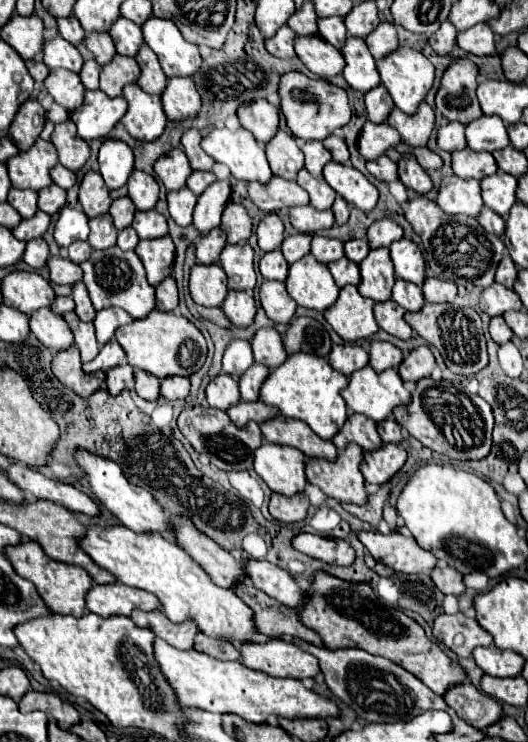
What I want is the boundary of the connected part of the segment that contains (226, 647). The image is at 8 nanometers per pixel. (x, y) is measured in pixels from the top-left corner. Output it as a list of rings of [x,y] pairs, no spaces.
[[[197,632],[197,636],[195,636],[195,650],[205,652],[219,660],[239,660],[239,650],[229,640],[213,638],[203,632]]]

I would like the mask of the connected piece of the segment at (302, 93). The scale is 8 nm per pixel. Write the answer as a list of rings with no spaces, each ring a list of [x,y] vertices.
[[[289,72],[279,84],[281,110],[291,132],[303,140],[325,140],[335,130],[343,128],[351,118],[347,92],[325,78],[309,78],[301,72]]]

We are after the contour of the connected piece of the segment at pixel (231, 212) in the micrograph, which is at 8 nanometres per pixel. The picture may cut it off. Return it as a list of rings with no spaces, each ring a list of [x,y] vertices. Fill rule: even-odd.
[[[229,202],[223,212],[221,230],[227,234],[229,244],[245,244],[253,232],[253,224],[247,210],[241,204]]]

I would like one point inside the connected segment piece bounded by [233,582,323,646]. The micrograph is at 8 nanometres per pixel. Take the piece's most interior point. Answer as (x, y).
(276, 620)

